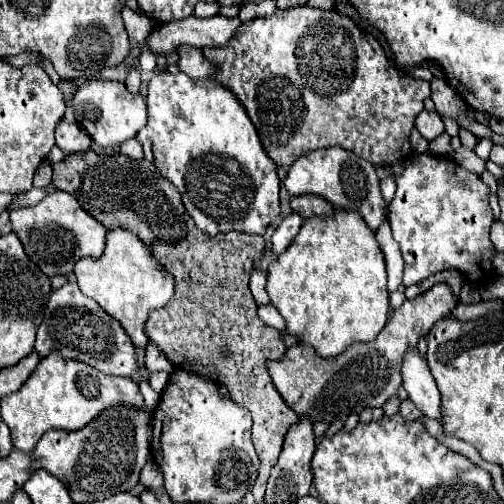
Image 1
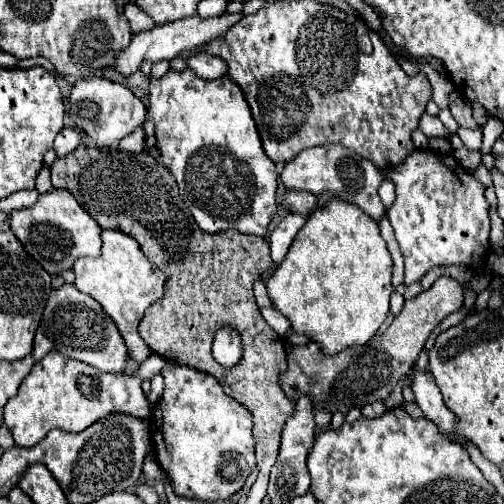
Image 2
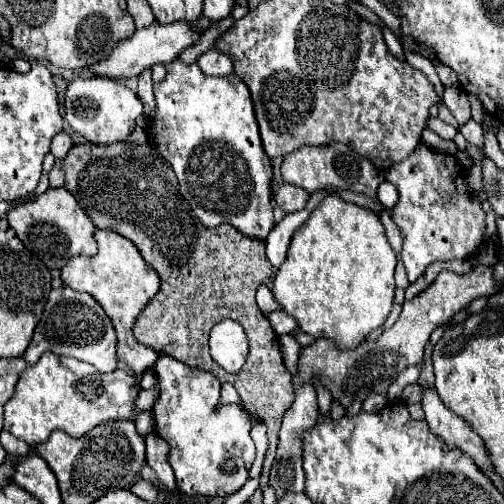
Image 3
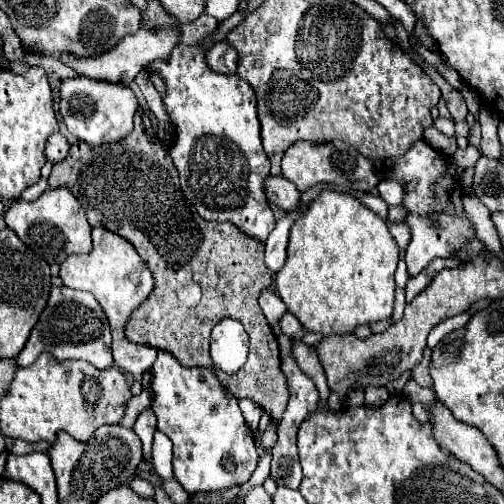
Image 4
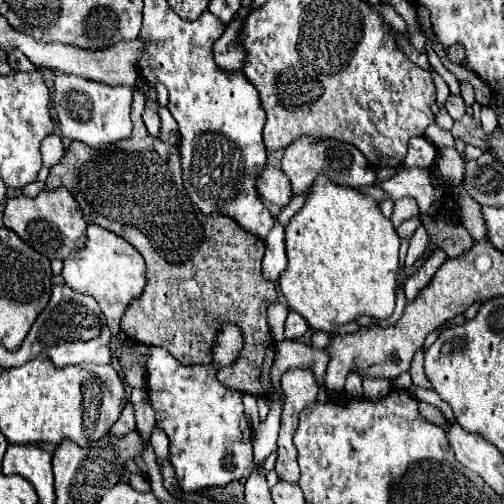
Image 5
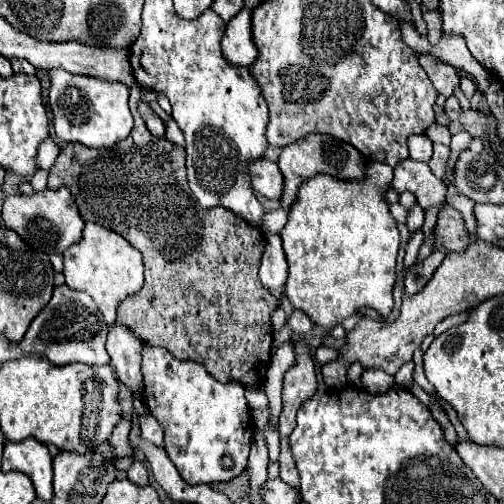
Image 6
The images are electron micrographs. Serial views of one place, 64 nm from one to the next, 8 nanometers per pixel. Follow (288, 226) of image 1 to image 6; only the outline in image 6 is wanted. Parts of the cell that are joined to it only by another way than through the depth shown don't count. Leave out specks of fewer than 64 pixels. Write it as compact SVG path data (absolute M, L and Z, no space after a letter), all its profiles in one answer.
M268 234L260 264L260 280L280 300L286 276L288 276L288 262L282 248L282 238L280 234Z

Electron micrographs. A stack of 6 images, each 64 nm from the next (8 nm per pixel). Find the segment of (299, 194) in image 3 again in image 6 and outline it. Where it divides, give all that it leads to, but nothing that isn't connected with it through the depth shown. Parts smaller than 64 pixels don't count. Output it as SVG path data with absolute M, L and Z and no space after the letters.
M256 160L250 164L252 188L270 200L282 200L284 194L284 176L280 168L270 160Z

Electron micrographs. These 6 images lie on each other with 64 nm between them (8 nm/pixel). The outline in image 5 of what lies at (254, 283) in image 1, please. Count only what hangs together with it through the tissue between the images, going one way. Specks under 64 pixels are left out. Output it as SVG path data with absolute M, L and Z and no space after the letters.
M278 300L268 302L266 306L268 306L268 324L272 330L272 336L276 342L282 342L284 340L284 320L286 320L288 308L284 304L280 304Z

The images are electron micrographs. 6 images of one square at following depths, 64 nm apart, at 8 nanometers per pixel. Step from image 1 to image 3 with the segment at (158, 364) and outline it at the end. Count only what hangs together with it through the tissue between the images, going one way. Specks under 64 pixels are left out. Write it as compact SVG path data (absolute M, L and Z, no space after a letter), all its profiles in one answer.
M44 352L44 356L24 370L16 384L14 396L4 406L4 428L24 440L28 446L46 442L52 430L64 430L70 436L84 436L92 426L118 418L136 418L138 378L122 370L102 374L94 366L76 358L56 356Z

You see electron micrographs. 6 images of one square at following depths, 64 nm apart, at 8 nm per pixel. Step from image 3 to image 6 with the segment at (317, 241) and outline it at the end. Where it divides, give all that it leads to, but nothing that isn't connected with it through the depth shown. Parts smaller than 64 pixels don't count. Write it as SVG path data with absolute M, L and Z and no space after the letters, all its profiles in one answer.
M368 162L364 182L346 182L332 178L328 174L312 176L304 182L298 192L296 204L290 210L288 224L282 228L280 236L284 242L284 252L288 260L288 280L284 284L284 294L296 310L302 310L316 326L332 330L336 324L354 316L360 308L372 308L380 316L388 318L394 308L394 280L396 280L396 256L400 246L400 236L396 220L388 212L384 202L384 192L392 182L394 170L388 164Z

